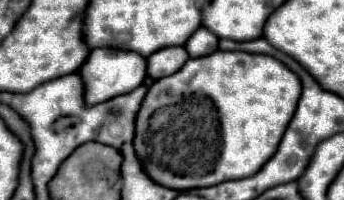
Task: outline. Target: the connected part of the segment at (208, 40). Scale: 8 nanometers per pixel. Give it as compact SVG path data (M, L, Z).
M198 28L190 38L188 42L184 44L186 52L190 58L198 58L198 56L206 56L206 54L212 54L218 50L218 38L214 38L212 34L208 34L206 28Z

